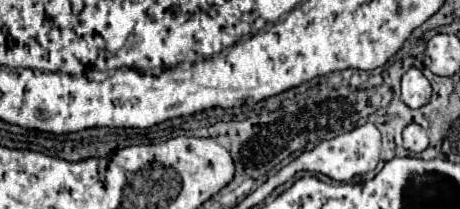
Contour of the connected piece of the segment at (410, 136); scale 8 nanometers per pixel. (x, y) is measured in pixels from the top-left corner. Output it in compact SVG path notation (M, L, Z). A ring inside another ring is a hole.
M407 125L403 129L403 147L411 153L421 153L423 149L427 149L429 145L429 137L427 131L421 125Z

